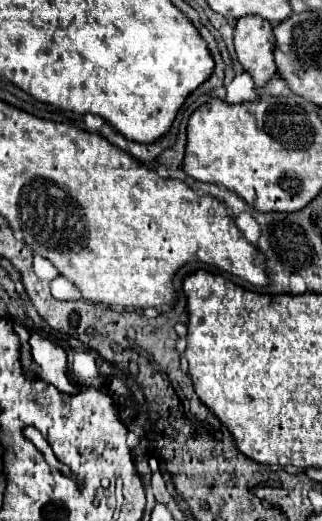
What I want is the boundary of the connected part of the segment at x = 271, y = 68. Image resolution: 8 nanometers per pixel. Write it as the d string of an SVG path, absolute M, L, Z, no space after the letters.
M245 16L237 20L233 30L233 44L237 60L253 78L255 86L265 86L267 80L277 72L273 62L275 38L271 24L257 16Z

